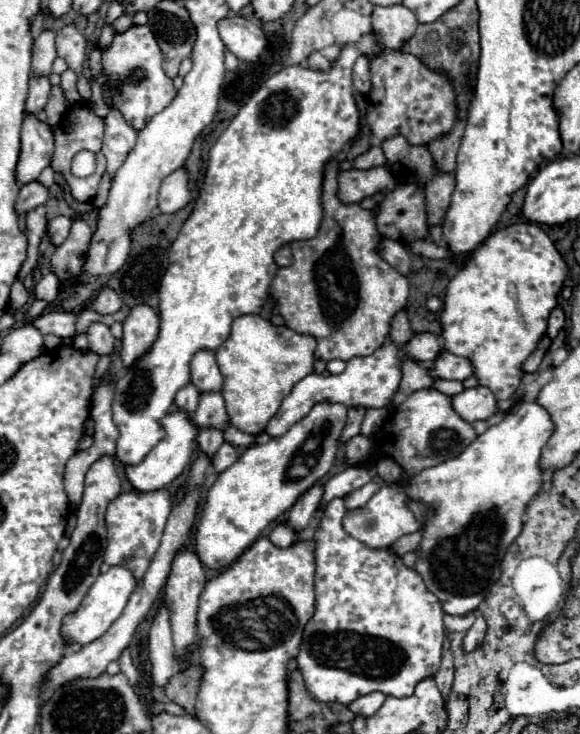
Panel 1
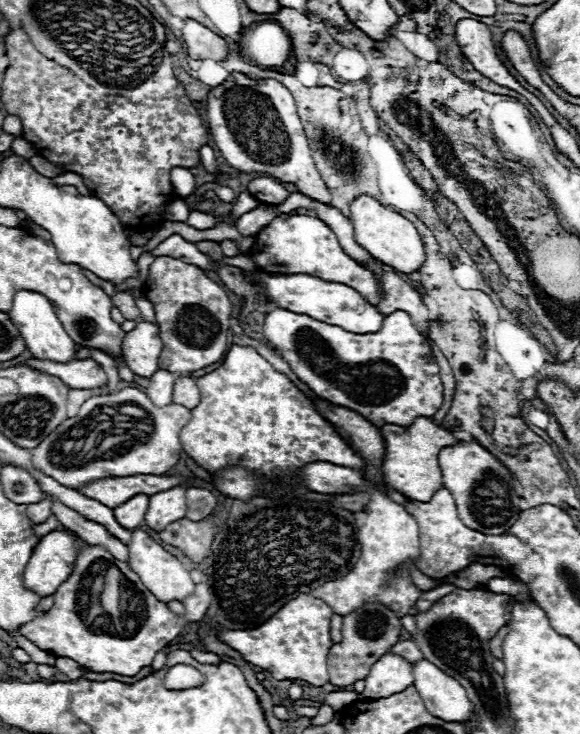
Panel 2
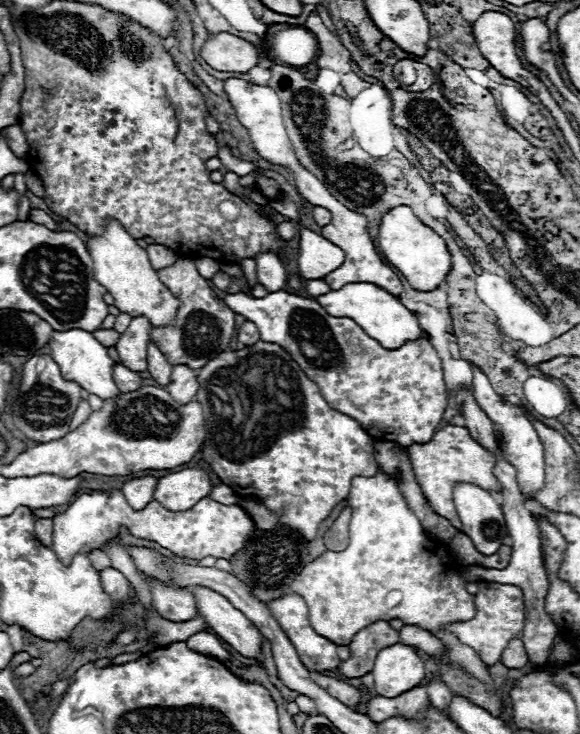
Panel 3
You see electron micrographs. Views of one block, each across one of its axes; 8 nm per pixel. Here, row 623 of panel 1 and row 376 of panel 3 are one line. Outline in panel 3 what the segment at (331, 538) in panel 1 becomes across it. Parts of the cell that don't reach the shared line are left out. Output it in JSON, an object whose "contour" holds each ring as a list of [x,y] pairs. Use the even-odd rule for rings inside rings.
{"contour":[[[284,290],[270,292],[266,298],[252,298],[242,292],[226,294],[224,302],[232,312],[242,314],[250,322],[256,322],[264,342],[280,344],[300,364],[308,378],[312,378],[320,386],[320,392],[330,408],[352,416],[364,428],[368,428],[368,432],[376,430],[376,438],[382,438],[382,434],[384,440],[398,436],[398,444],[404,448],[432,440],[436,426],[440,424],[442,414],[448,406],[448,394],[442,378],[440,358],[436,356],[436,350],[432,348],[428,338],[408,342],[400,350],[386,350],[374,338],[370,338],[352,318],[334,318],[326,314],[316,300],[288,294]]]}

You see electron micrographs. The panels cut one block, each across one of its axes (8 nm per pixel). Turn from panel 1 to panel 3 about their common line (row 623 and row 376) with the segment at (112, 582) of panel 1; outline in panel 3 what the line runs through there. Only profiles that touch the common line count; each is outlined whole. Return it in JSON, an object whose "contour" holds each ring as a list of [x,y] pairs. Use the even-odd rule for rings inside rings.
{"contour":[[[74,328],[74,330],[66,330],[66,332],[54,332],[48,346],[52,348],[52,358],[60,366],[64,378],[78,382],[84,390],[100,396],[102,400],[114,400],[122,394],[118,390],[118,386],[114,384],[114,378],[112,378],[112,370],[114,370],[116,362],[108,356],[108,348],[102,346],[94,338],[92,332],[86,332],[82,328]]]}

